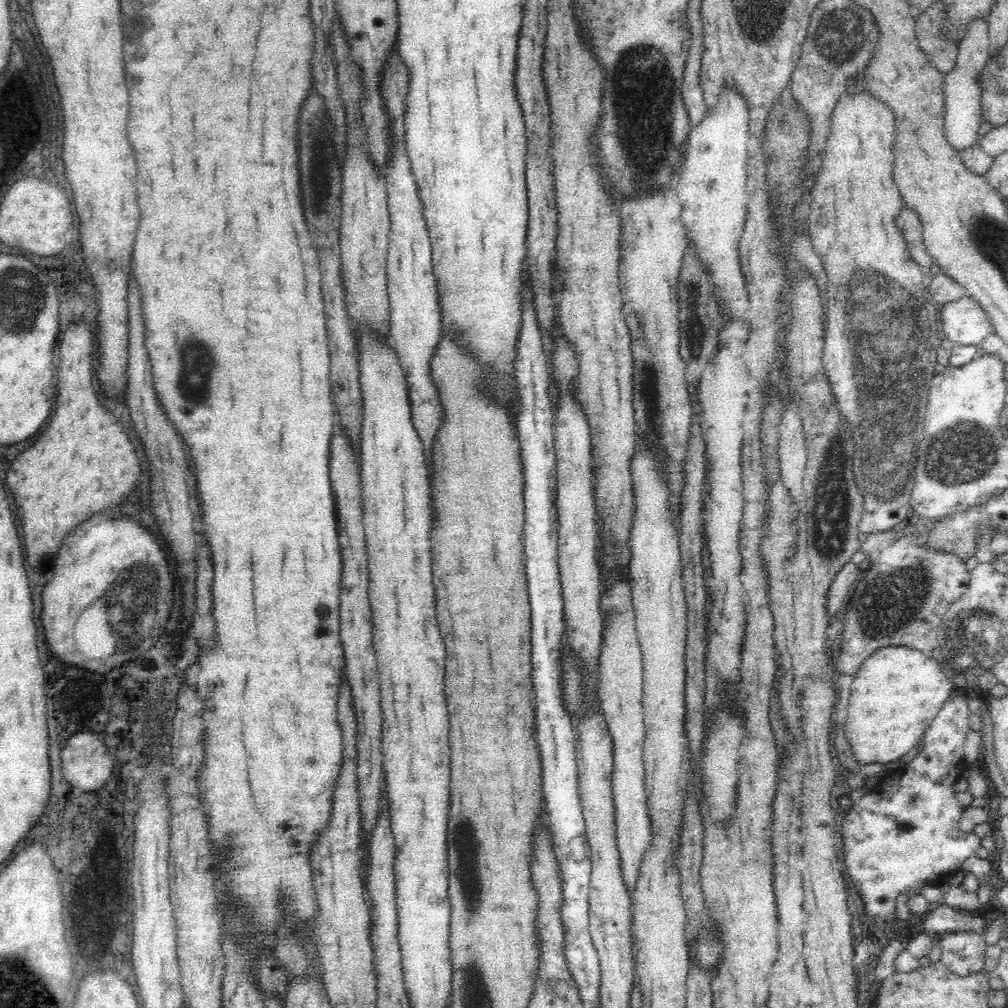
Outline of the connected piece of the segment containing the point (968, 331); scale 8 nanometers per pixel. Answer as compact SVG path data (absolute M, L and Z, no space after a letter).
M962 297L938 307L945 337L958 345L980 345L990 333L991 320L979 302Z

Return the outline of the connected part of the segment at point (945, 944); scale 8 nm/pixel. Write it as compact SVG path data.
M948 932L940 941L940 961L948 971L960 977L968 977L985 970L986 947L983 935L977 932Z

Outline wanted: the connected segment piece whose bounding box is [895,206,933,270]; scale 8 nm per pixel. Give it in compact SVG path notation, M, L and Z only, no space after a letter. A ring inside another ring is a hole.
M904 206L899 210L898 216L895 218L896 226L905 236L905 241L910 251L910 257L925 270L928 270L932 264L933 258L926 250L923 241L922 221L918 217L918 213L914 209Z

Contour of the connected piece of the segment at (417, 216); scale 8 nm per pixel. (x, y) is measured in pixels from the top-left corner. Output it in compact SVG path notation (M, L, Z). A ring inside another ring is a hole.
M397 49L390 50L388 64L382 70L382 105L394 123L394 142L392 158L386 168L384 181L387 188L387 205L390 213L391 228L387 254L387 289L390 299L390 338L396 352L398 365L404 371L410 401L412 425L423 444L423 455L427 472L434 462L434 442L443 424L444 407L433 382L431 363L437 354L436 348L442 338L442 323L436 279L433 277L432 247L429 243L428 229L417 186L410 170L404 142L404 101L408 90L409 76Z

